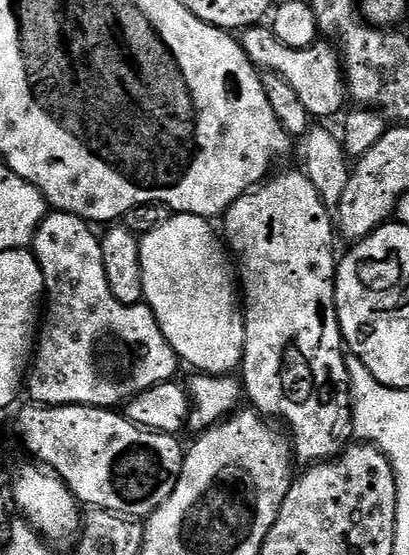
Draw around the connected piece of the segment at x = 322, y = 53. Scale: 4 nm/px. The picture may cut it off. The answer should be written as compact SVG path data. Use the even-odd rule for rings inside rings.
M254 26L240 33L241 49L258 70L278 72L295 90L295 94L307 106L310 117L333 116L347 104L347 85L343 71L343 60L338 49L324 42L313 44L310 48L288 48L275 38L272 27Z

